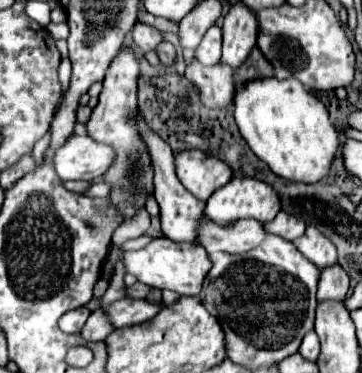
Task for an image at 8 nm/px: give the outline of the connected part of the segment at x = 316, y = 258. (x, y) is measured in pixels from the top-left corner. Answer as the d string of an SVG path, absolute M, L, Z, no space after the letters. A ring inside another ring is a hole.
M308 226L304 236L296 238L294 244L320 270L336 264L336 246L332 246L332 242L324 234L320 234L320 230L316 230L316 226Z

